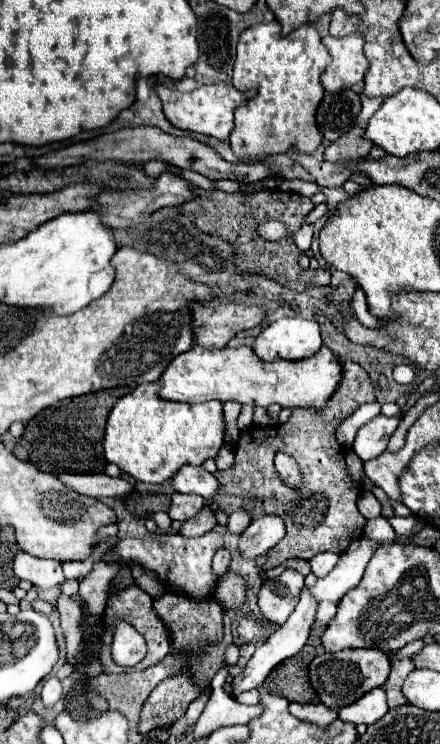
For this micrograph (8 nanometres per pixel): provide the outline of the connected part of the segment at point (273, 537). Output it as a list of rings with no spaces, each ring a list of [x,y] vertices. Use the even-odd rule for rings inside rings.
[[[261,517],[253,521],[239,537],[239,553],[251,561],[265,555],[285,535],[285,525],[279,517]]]

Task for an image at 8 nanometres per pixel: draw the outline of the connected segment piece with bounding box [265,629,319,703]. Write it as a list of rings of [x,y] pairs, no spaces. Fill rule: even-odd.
[[[313,629],[309,643],[293,657],[289,657],[285,663],[277,665],[265,679],[265,687],[273,695],[281,695],[287,701],[299,701],[299,703],[317,703],[319,697],[313,695],[313,689],[309,685],[307,667],[311,659],[319,653],[319,631]]]

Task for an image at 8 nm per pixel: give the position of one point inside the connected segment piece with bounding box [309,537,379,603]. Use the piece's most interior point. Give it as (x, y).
(352, 562)

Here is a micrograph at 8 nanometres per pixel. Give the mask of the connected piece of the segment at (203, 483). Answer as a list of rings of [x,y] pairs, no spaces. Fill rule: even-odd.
[[[183,465],[175,477],[171,477],[171,487],[179,493],[197,493],[201,495],[209,507],[213,505],[213,497],[217,495],[219,483],[217,479],[207,473],[203,467],[193,467],[193,465]]]

